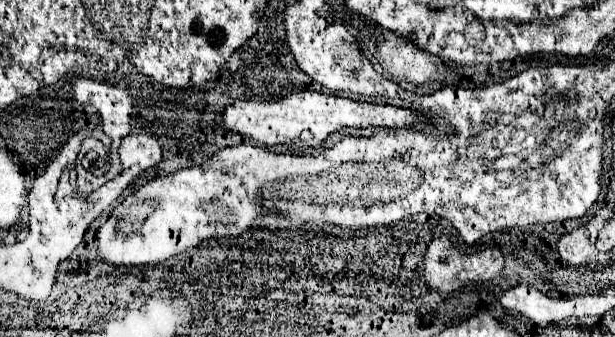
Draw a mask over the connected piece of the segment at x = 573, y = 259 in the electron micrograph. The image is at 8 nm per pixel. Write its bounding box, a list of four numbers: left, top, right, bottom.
[558,227,596,265]

